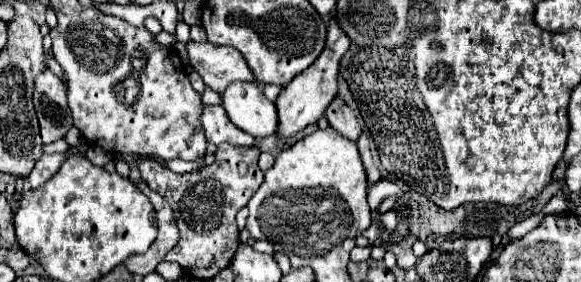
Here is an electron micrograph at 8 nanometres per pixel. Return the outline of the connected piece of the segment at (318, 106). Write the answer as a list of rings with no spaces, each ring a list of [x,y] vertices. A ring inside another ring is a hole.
[[[332,19],[330,29],[328,29],[328,39],[326,39],[326,47],[320,53],[320,57],[312,63],[312,69],[306,69],[304,73],[298,73],[278,95],[276,99],[276,109],[278,109],[278,135],[282,139],[294,137],[298,131],[306,129],[308,125],[314,125],[328,109],[328,105],[332,103],[332,99],[336,97],[338,91],[338,63],[340,57],[348,51],[350,41],[346,37],[346,33],[338,27],[336,19]]]

